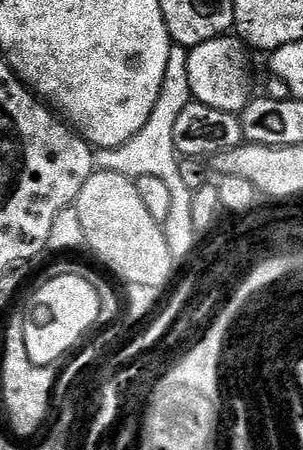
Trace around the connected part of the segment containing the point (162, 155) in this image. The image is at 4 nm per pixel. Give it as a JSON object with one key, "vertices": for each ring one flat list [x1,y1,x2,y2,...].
{"vertices":[[173,46,170,58,166,62,166,76,162,78,162,88,158,100,154,102,154,110,150,118,146,118,146,126,134,134,122,146,117,148,98,148,94,152,94,164,99,171,113,172,123,176,137,177,150,175,163,181,170,190,172,209,167,223,187,221,191,214,191,200,193,193,189,192,178,174,180,160,174,146,174,122,178,122,178,114,186,110,186,106,193,103,190,80,188,78,188,53,189,49]]}

